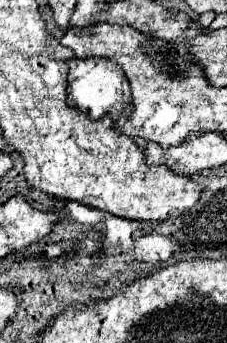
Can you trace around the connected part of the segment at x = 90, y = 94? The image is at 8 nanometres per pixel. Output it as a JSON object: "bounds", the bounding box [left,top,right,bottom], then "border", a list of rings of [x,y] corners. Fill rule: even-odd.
{"bounds":[67,56,131,126],"border":[[[87,56],[87,58],[71,58],[67,60],[69,64],[69,104],[79,108],[87,118],[99,120],[105,114],[111,116],[113,126],[119,116],[129,116],[131,114],[131,96],[129,96],[129,82],[125,78],[123,68],[119,64],[99,58],[99,56]]]}

